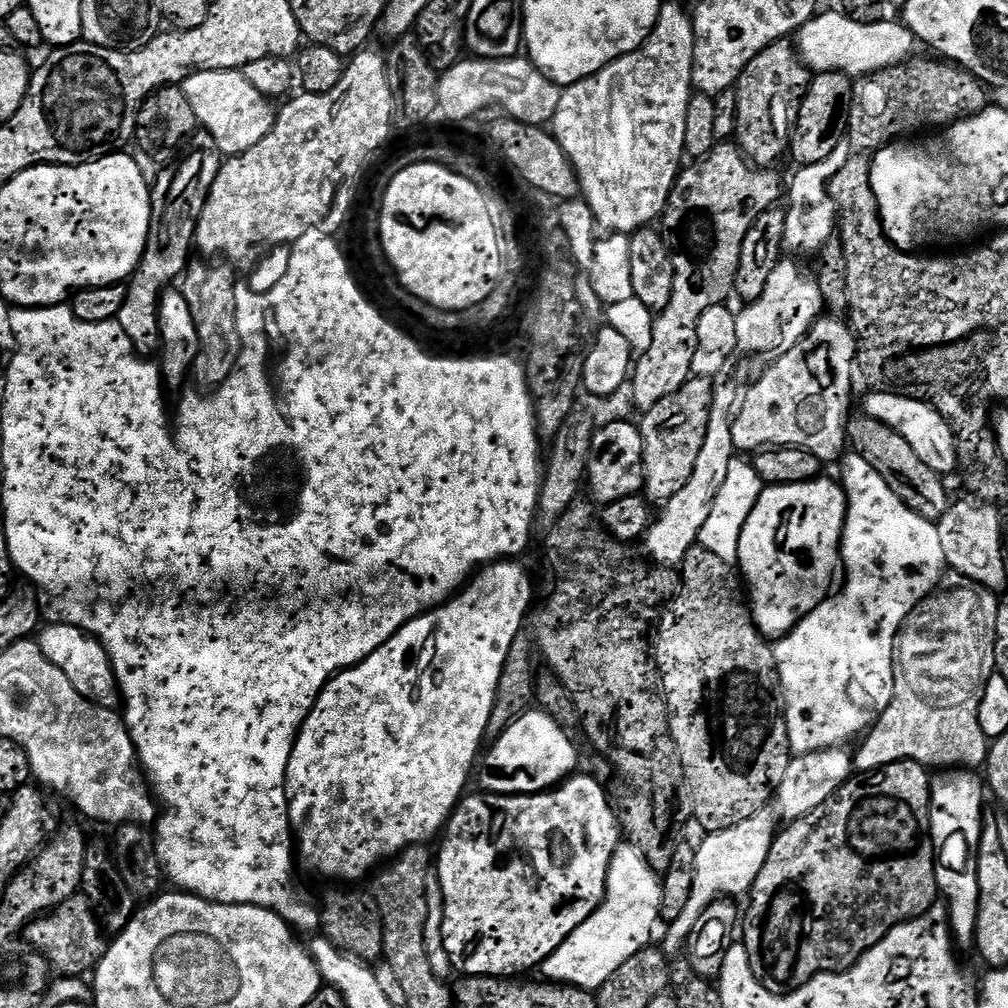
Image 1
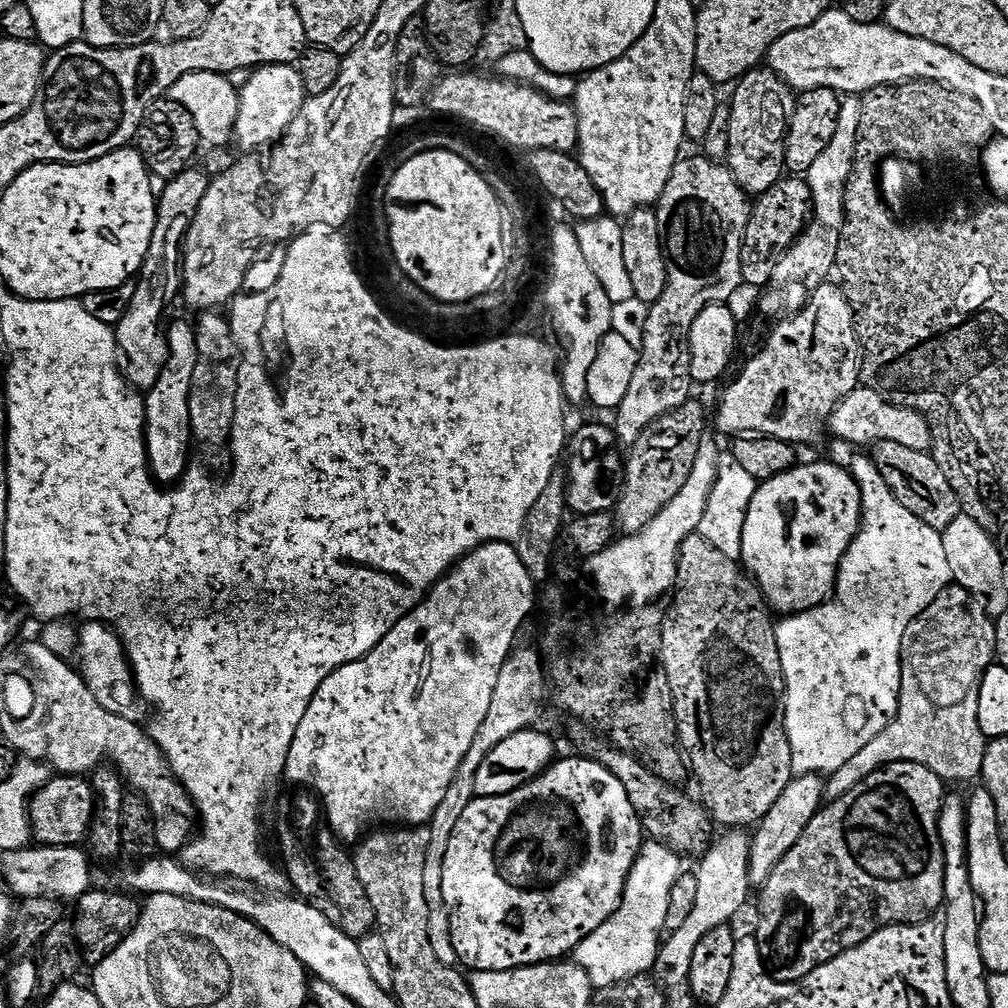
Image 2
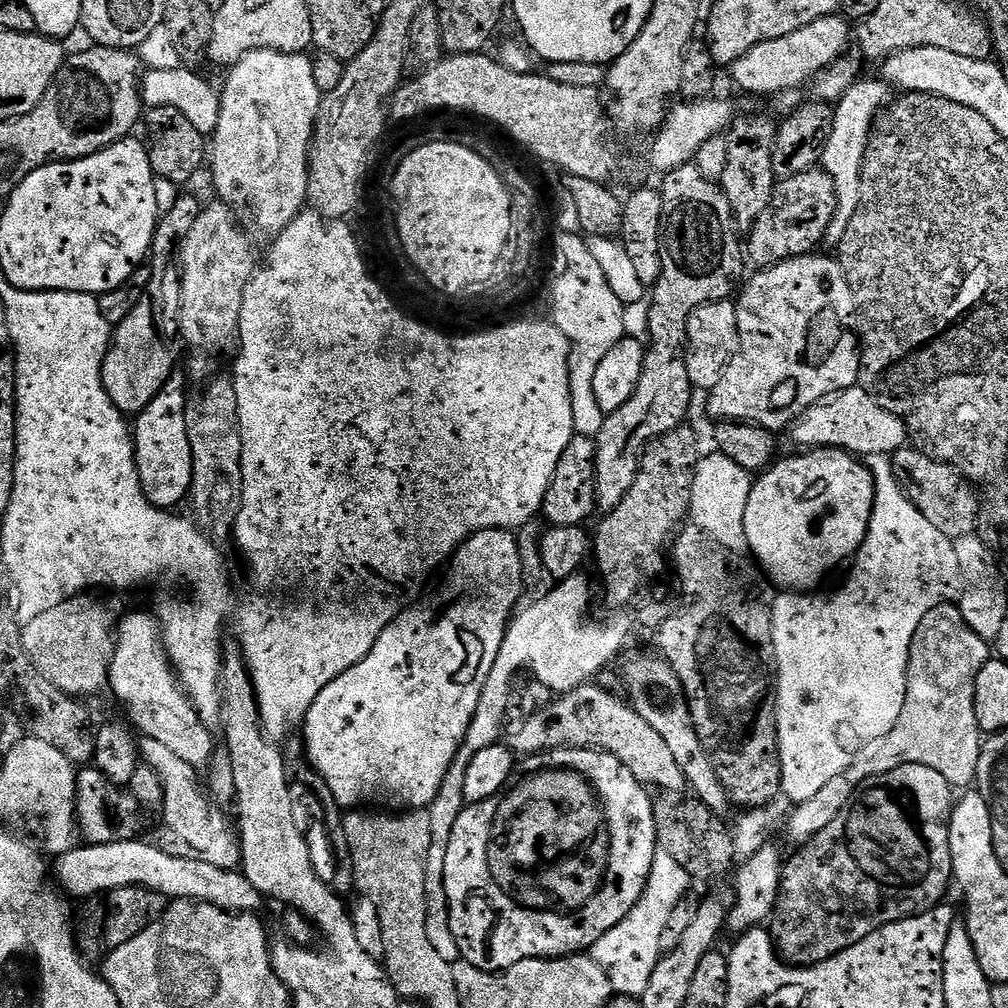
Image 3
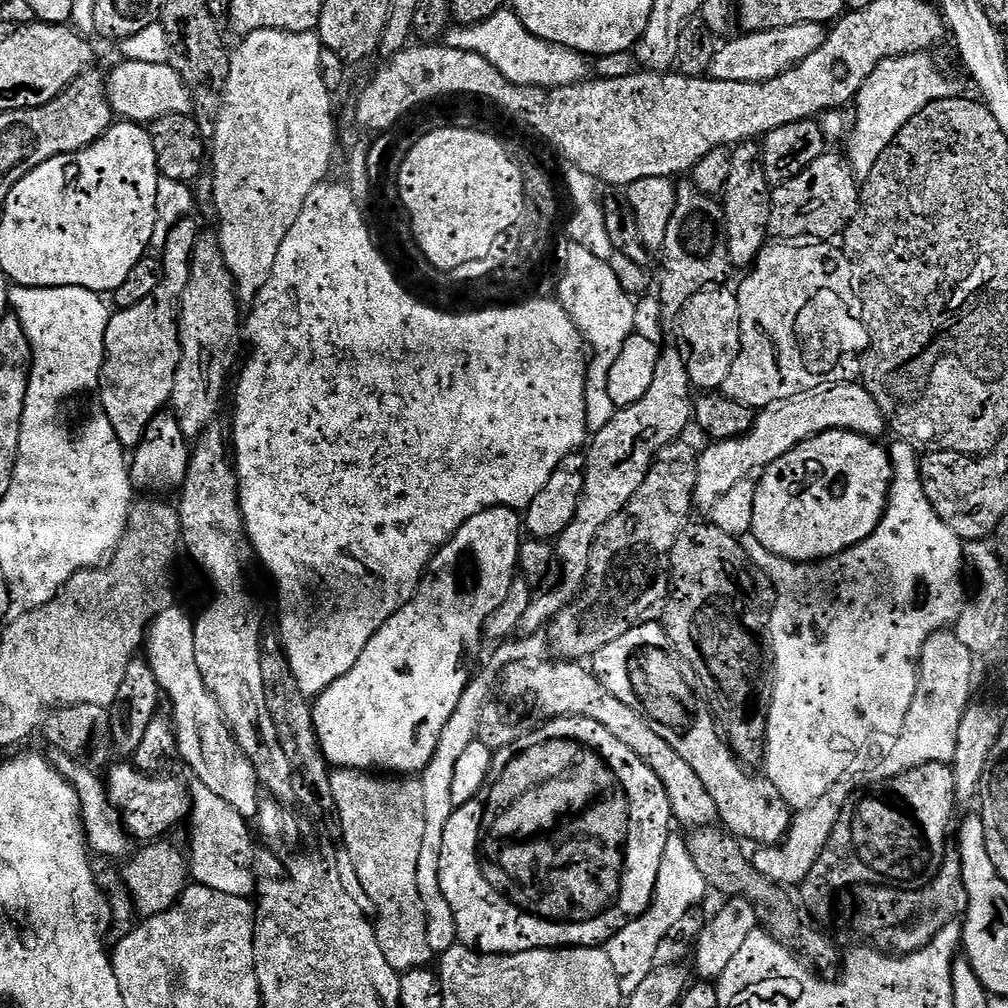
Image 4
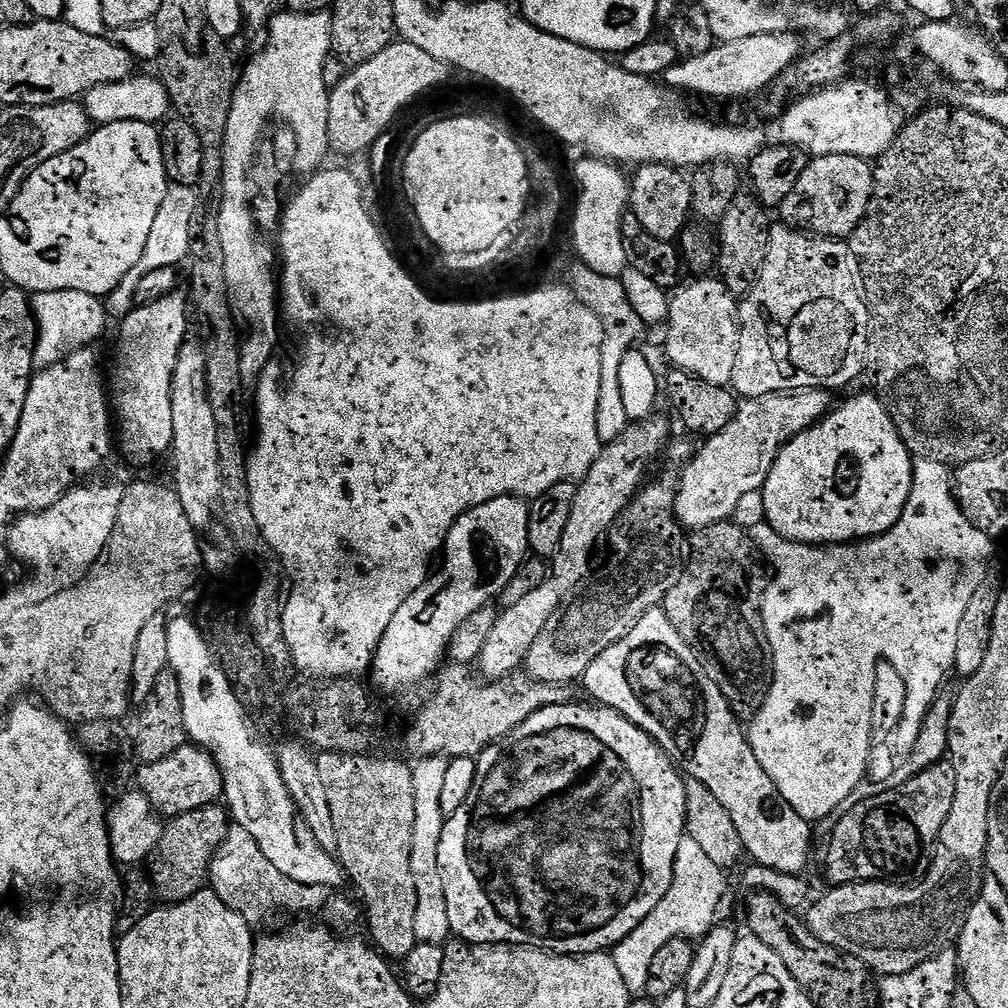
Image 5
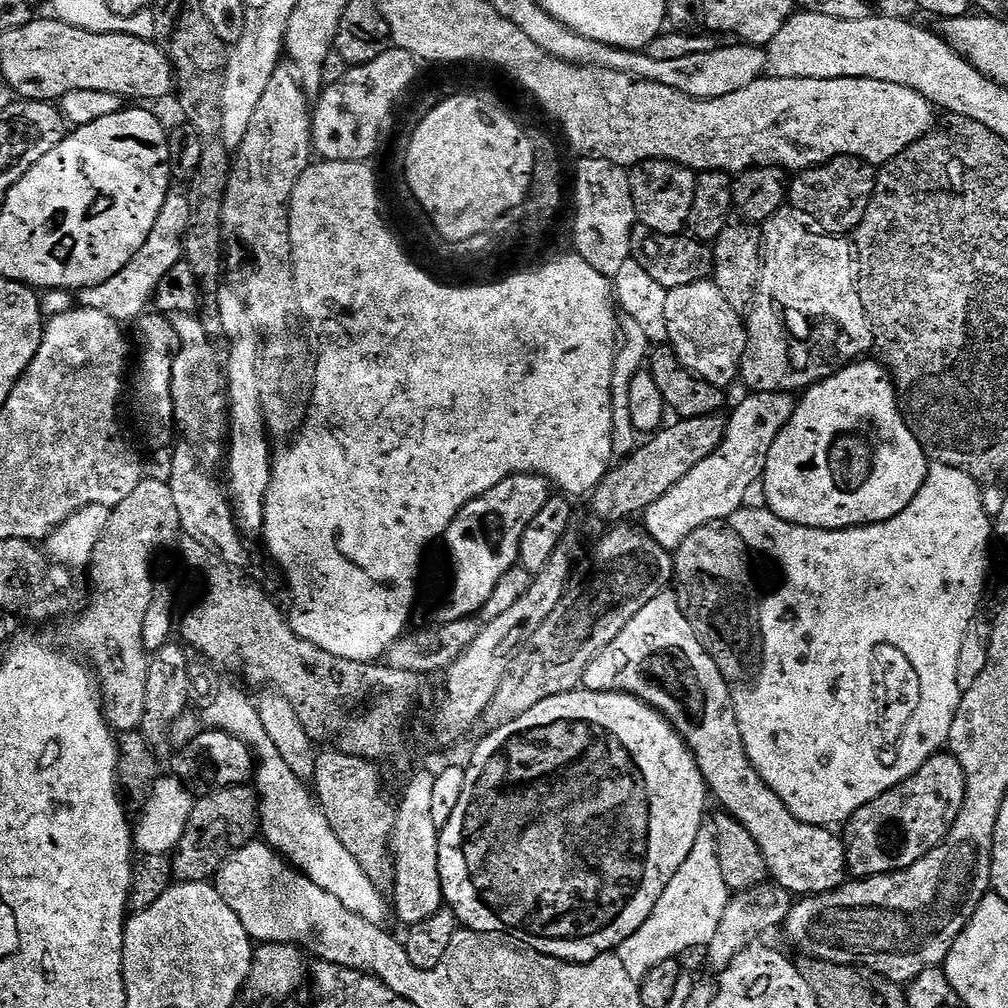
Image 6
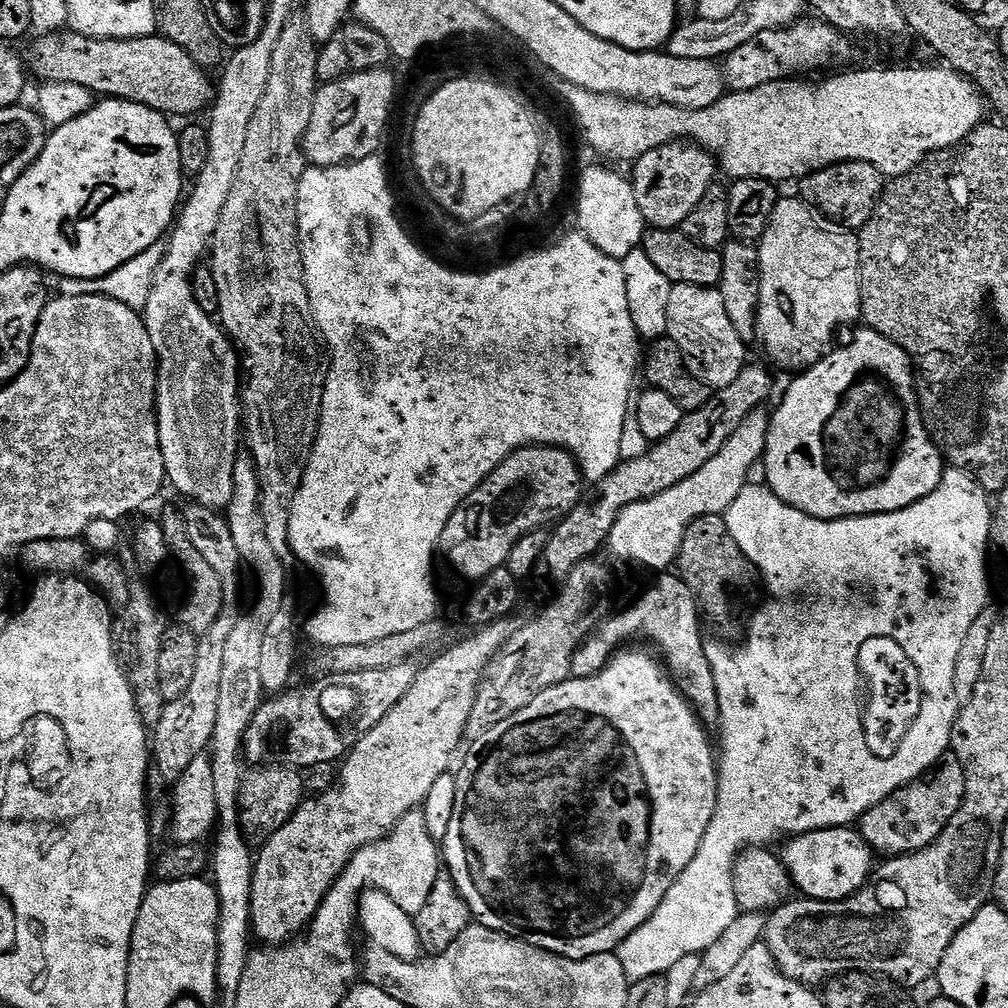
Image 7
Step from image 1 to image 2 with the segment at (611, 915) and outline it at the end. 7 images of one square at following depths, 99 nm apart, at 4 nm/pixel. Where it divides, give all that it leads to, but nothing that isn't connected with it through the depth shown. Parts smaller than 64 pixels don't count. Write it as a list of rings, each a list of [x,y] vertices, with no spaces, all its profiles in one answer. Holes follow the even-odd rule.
[[[645,842],[640,845],[640,853],[628,875],[624,887],[624,897],[620,908],[610,919],[602,922],[594,934],[590,934],[579,944],[574,953],[575,963],[586,970],[593,989],[609,988],[623,980],[651,973],[656,967],[656,956],[660,953],[659,932],[666,919],[667,906],[671,903],[672,892],[677,888],[680,876],[681,857],[659,842]]]

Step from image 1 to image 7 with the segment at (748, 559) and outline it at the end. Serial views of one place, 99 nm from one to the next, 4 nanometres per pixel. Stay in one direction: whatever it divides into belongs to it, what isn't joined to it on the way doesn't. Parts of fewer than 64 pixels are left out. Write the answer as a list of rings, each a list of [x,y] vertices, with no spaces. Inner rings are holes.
[[[867,326],[861,329],[856,340],[850,341],[845,348],[837,347],[828,355],[823,356],[817,364],[813,364],[811,368],[803,369],[797,375],[800,377],[785,390],[784,401],[777,406],[776,412],[774,408],[768,421],[768,437],[763,458],[768,479],[767,487],[782,503],[788,503],[789,506],[796,507],[798,511],[804,511],[816,519],[834,521],[850,519],[852,516],[877,516],[909,508],[914,502],[929,496],[942,482],[946,471],[944,456],[940,453],[939,446],[932,441],[932,435],[929,434],[928,427],[924,425],[924,415],[920,413],[920,397],[916,394],[916,373],[912,360],[899,346],[890,342],[890,338],[878,334]]]

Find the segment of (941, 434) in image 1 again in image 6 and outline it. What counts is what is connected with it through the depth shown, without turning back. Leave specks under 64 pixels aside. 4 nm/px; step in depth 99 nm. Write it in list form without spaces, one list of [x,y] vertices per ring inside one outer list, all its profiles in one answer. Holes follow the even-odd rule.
[[[752,392],[727,417],[721,444],[709,457],[699,462],[677,485],[643,513],[642,527],[659,544],[669,550],[679,548],[694,530],[707,524],[724,522],[744,507],[750,482],[758,482],[764,475],[766,458],[774,438],[790,422],[797,401],[786,392]]]

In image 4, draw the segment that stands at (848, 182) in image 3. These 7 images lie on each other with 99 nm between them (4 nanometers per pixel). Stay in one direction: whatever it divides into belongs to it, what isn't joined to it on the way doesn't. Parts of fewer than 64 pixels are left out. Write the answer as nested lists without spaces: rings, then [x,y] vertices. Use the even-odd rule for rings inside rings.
[[[928,54],[890,58],[882,62],[878,70],[874,70],[874,74],[866,78],[866,82],[862,82],[854,99],[856,125],[853,128],[851,125],[850,135],[846,140],[846,159],[857,180],[863,182],[870,178],[870,170],[874,170],[878,158],[882,158],[890,142],[894,142],[898,130],[902,130],[902,126],[906,126],[906,122],[910,122],[914,114],[918,114],[935,100],[953,99],[951,82],[932,65],[932,58]]]

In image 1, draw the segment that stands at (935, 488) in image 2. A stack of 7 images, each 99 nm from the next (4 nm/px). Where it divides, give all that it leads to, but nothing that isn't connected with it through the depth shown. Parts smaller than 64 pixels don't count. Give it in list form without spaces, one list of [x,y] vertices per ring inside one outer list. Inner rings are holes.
[[[857,414],[849,419],[846,436],[850,441],[851,451],[866,458],[866,462],[870,462],[870,466],[874,466],[874,470],[882,474],[882,478],[886,478],[890,490],[894,490],[894,494],[898,494],[898,498],[902,498],[902,502],[906,502],[906,506],[914,510],[914,514],[938,522],[948,513],[950,499],[948,500],[948,492],[940,481],[943,480],[941,473],[930,470],[930,466],[926,466],[926,462],[922,462],[922,458],[914,454],[910,442],[906,442],[902,434],[890,430],[888,426],[874,418]]]

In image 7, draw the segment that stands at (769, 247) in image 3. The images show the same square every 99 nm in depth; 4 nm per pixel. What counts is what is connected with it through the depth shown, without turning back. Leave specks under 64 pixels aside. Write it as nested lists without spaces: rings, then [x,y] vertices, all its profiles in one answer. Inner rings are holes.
[[[847,160],[841,164],[831,164],[799,181],[799,199],[811,208],[829,229],[837,232],[859,233],[864,224],[874,214],[876,203],[886,187],[885,177],[870,162]]]

